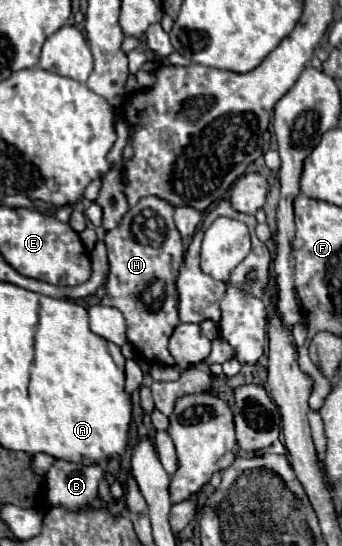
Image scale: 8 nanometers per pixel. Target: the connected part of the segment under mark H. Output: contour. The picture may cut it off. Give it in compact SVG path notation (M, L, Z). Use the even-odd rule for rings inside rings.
M145 197L131 207L117 229L105 233L109 277L103 305L117 307L127 321L127 339L151 363L173 365L167 341L179 323L175 279L183 263L181 235L173 223L173 207L157 197Z

